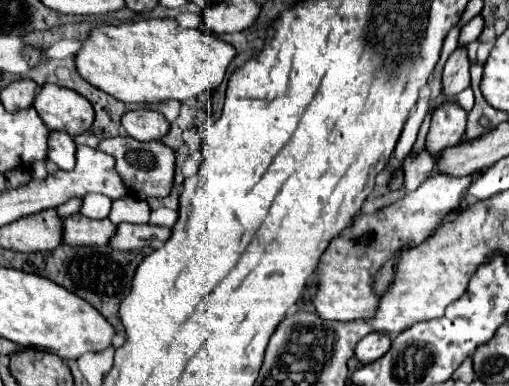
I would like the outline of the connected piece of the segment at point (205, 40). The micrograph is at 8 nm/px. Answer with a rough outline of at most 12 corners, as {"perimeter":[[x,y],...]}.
{"perimeter":[[176,19],[94,29],[78,73],[124,103],[216,91],[236,49]]}

